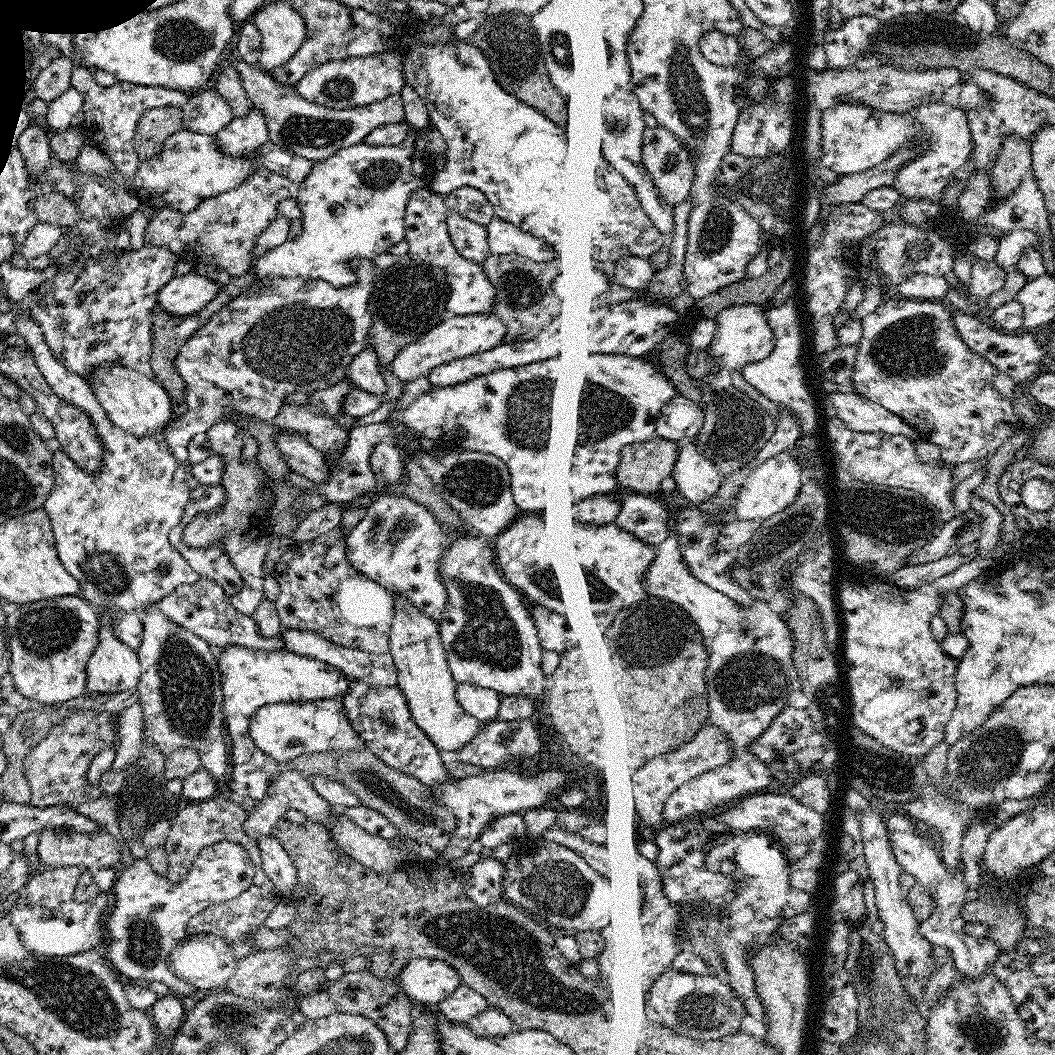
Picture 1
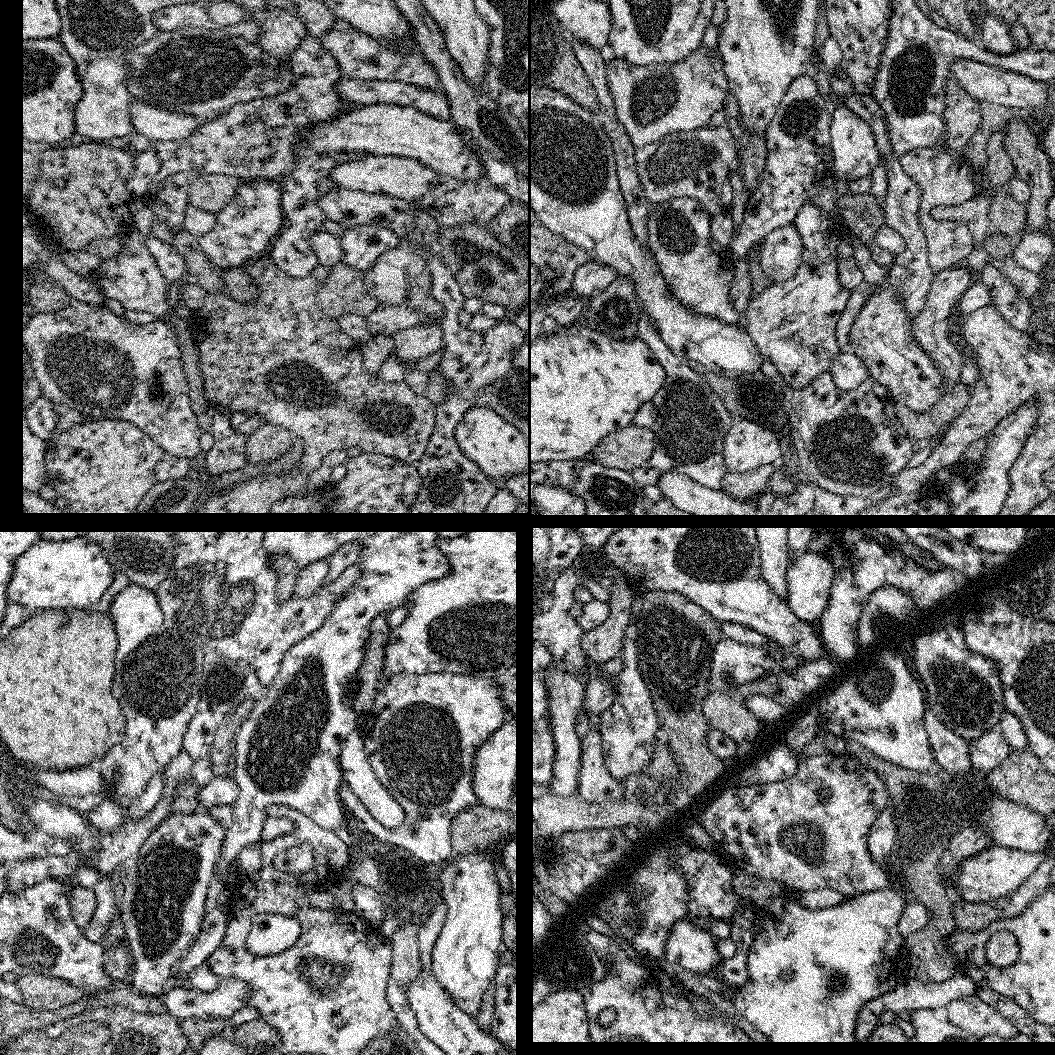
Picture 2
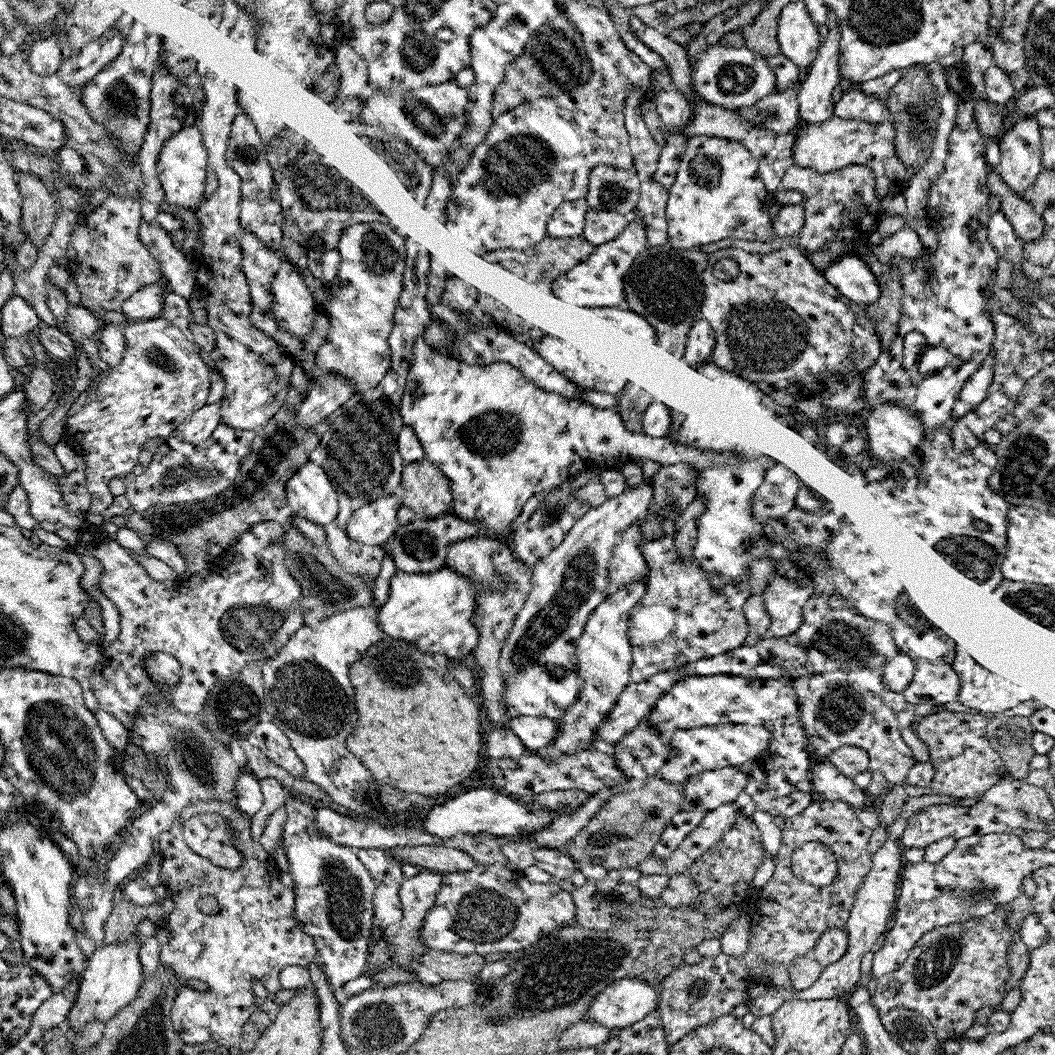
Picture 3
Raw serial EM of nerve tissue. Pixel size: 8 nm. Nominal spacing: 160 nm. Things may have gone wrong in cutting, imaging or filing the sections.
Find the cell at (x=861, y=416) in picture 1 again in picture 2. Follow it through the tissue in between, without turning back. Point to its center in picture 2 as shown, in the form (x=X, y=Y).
(x=847, y=373)

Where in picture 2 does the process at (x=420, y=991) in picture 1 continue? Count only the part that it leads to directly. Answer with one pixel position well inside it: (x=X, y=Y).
(x=496, y=447)

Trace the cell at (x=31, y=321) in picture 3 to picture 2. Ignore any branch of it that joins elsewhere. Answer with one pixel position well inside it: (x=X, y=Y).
(x=1035, y=250)

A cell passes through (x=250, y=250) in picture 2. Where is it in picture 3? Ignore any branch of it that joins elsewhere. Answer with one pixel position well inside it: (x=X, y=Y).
(x=830, y=785)

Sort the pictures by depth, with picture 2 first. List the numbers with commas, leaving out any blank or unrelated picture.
2, 3, 1

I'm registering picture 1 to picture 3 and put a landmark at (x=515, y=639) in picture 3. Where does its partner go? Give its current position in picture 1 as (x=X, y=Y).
(x=506, y=609)

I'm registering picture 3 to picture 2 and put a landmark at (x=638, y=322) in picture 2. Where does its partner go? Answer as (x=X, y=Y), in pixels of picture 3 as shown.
(x=419, y=349)

